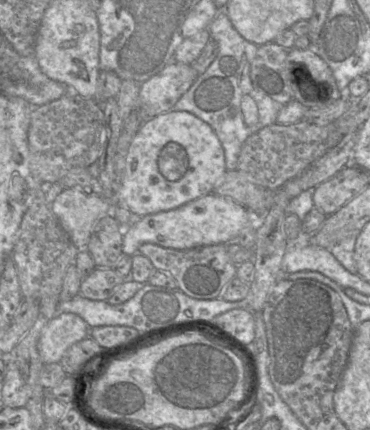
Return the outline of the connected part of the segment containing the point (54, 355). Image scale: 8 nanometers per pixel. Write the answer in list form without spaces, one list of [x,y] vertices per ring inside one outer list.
[[[57,313],[41,330],[37,348],[43,364],[57,363],[74,343],[90,336],[90,327],[79,315]]]

